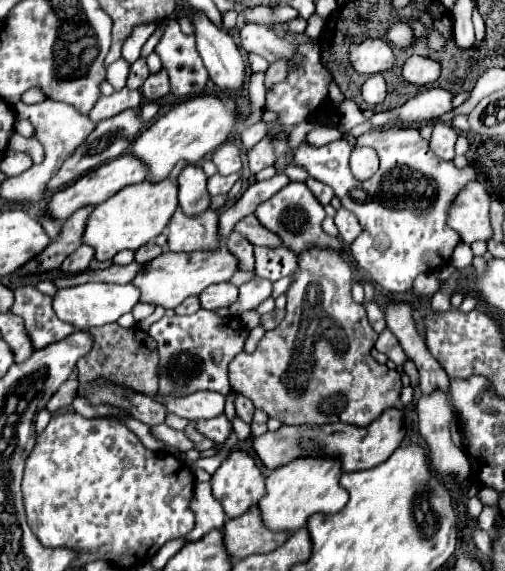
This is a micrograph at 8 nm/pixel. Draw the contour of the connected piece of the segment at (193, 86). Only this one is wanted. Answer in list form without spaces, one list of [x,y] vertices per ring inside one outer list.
[[[165,19],[161,25],[163,37],[155,47],[155,53],[169,75],[171,93],[179,99],[199,95],[205,89],[209,75],[195,47],[195,35],[183,35],[175,19]]]

